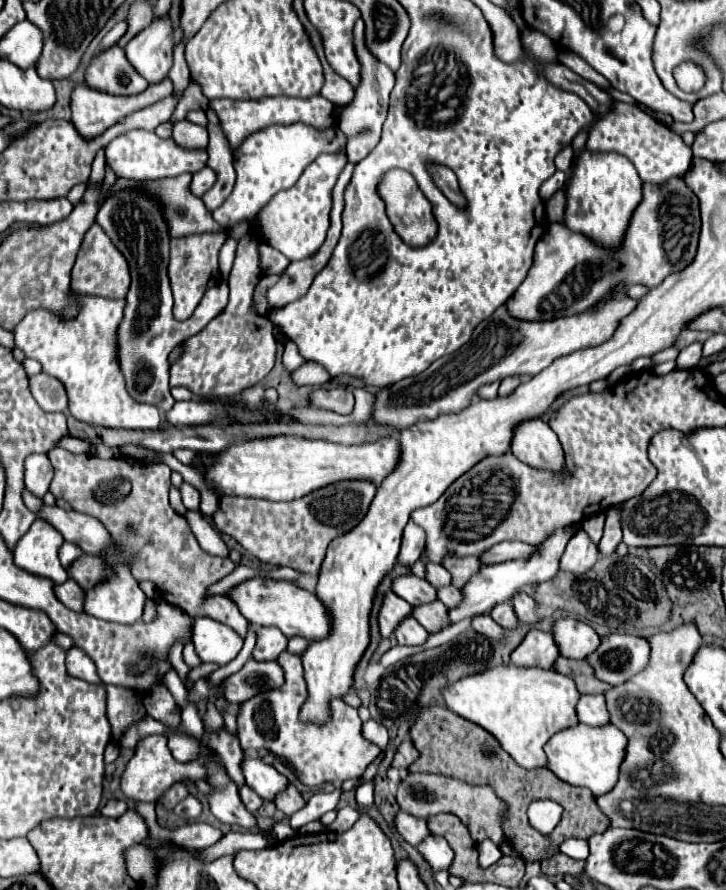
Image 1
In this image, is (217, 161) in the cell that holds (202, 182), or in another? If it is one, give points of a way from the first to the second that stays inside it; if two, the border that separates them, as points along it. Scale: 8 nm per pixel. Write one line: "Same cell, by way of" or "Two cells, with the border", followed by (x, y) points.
Two cells, with the border (201, 198), (205, 193), (207, 193), (207, 191), (209, 191), (209, 189), (211, 189), (217, 178), (217, 172), (212, 167), (207, 166)

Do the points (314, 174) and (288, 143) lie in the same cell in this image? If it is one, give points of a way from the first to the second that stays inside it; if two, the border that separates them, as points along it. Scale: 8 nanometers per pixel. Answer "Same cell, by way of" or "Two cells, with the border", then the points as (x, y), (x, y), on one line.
Two cells, with the border (250, 220), (250, 218), (255, 218), (257, 213), (264, 209), (277, 193), (293, 187), (300, 180), (303, 171), (319, 155), (343, 152)

